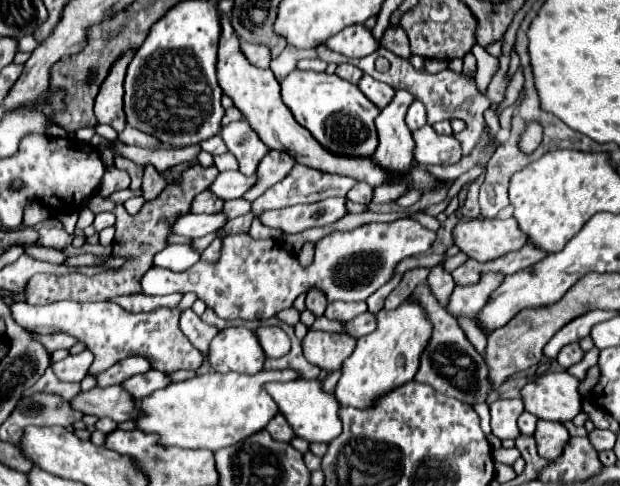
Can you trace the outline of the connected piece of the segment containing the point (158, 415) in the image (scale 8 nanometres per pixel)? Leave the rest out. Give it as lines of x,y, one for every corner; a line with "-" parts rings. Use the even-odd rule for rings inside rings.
261,370
257,374
207,372
185,382
171,382
135,402
139,408
135,424
141,432
157,434
161,446
219,450
263,430
269,418
275,416
277,404
263,390
265,382
287,382
297,376
293,370

